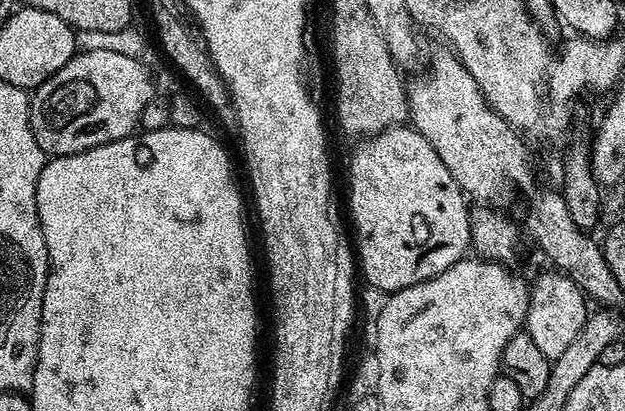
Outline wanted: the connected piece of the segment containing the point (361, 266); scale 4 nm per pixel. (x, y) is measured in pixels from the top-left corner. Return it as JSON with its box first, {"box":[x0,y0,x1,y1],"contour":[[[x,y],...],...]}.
{"box":[351,127,472,295],"contour":[[[396,127],[393,129],[383,129],[373,137],[369,137],[358,142],[359,145],[351,153],[351,221],[355,224],[355,245],[357,250],[357,269],[363,277],[375,289],[380,289],[383,295],[390,295],[401,291],[405,287],[413,287],[417,283],[425,283],[429,279],[433,279],[437,275],[441,275],[445,271],[449,271],[449,267],[453,267],[453,263],[462,261],[468,256],[471,249],[471,214],[472,210],[467,209],[469,206],[468,198],[463,192],[463,188],[459,186],[453,179],[453,175],[449,175],[449,167],[445,167],[445,163],[441,163],[437,151],[433,151],[433,147],[429,147],[427,140],[413,127]]]}

